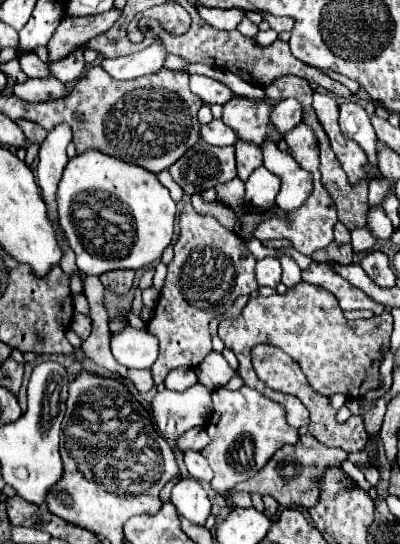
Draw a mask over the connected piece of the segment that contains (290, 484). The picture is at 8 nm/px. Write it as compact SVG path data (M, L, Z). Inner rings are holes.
M303 435L295 445L283 445L271 461L249 481L239 483L233 491L247 491L247 493L261 493L261 495L271 495L275 501L283 507L297 505L297 507L311 507L315 501L319 501L319 489L315 489L315 477L327 469L327 465L339 465L347 459L347 453L343 449L327 449L321 445L313 435ZM293 469L293 471L289 471Z

